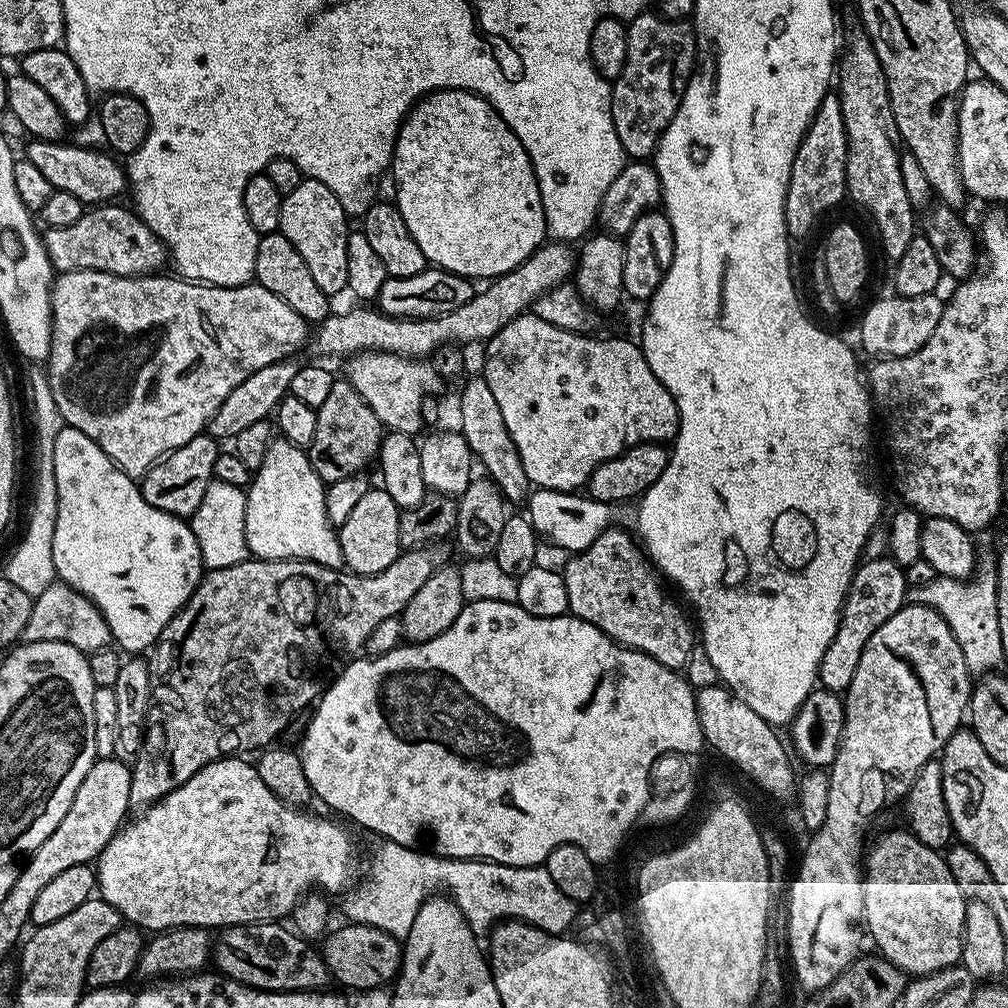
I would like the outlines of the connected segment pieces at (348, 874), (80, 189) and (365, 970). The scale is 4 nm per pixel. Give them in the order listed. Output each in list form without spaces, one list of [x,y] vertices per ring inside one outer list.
[[[225,758],[210,762],[202,770],[198,770],[198,774],[194,774],[190,778],[190,782],[182,782],[182,786],[178,786],[178,790],[166,794],[156,804],[150,805],[149,808],[139,813],[133,824],[125,823],[120,831],[114,834],[114,838],[110,838],[108,845],[102,849],[94,864],[98,896],[104,899],[101,901],[107,907],[118,910],[129,925],[140,930],[149,928],[149,933],[159,934],[173,928],[223,930],[232,928],[235,924],[280,922],[291,917],[294,906],[299,902],[300,897],[311,889],[308,888],[311,884],[317,884],[321,888],[317,888],[321,893],[329,894],[328,892],[341,891],[340,893],[343,893],[353,883],[352,875],[356,872],[356,844],[352,841],[351,834],[342,825],[335,824],[332,820],[315,820],[314,817],[304,813],[307,811],[282,803],[268,789],[266,782],[262,782],[262,778],[258,778],[255,767],[249,761],[247,764],[244,760],[247,759]]]
[[[32,138],[27,142],[26,159],[34,162],[34,166],[45,176],[46,182],[50,182],[52,189],[74,194],[74,198],[78,198],[86,206],[99,206],[115,201],[123,192],[125,195],[129,187],[125,165],[107,151],[95,152],[92,148],[79,148],[76,144],[64,144],[60,140]]]
[[[344,926],[341,932],[329,931],[323,937],[322,955],[325,966],[331,970],[333,981],[338,985],[345,984],[348,988],[355,990],[371,990],[381,986],[388,986],[395,981],[400,971],[400,961],[402,959],[402,944],[390,934],[378,930],[374,926],[363,926],[362,930],[356,926]]]

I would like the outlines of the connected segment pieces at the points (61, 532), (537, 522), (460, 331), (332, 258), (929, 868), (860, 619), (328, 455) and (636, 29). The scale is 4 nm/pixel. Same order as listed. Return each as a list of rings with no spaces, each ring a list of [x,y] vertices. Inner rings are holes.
[[[65,426],[54,438],[54,478],[58,486],[58,518],[54,526],[54,566],[56,567],[57,577],[63,583],[69,584],[74,590],[78,590],[94,606],[99,608],[102,618],[106,620],[106,626],[110,626],[115,647],[120,647],[124,654],[144,654],[151,649],[156,640],[162,634],[162,630],[167,627],[170,618],[178,614],[180,607],[194,594],[194,590],[200,585],[200,577],[204,575],[206,569],[204,560],[200,557],[198,542],[192,533],[191,523],[187,519],[166,514],[166,510],[158,510],[158,506],[150,506],[146,498],[140,492],[139,483],[133,477],[127,476],[111,458],[100,449],[82,430]]]
[[[540,486],[529,491],[526,507],[528,521],[534,526],[537,537],[543,543],[545,540],[546,543],[568,552],[567,554],[585,552],[594,542],[594,538],[598,538],[598,534],[605,532],[613,523],[613,505],[593,500],[587,494],[579,496],[576,492],[567,492],[563,487],[550,490],[546,486]]]
[[[545,242],[532,253],[530,258],[523,260],[514,270],[510,270],[505,276],[498,276],[487,286],[477,291],[466,302],[466,306],[458,306],[458,310],[450,310],[445,316],[433,316],[426,320],[409,320],[402,316],[388,316],[385,312],[377,310],[372,306],[356,306],[353,312],[340,312],[329,314],[321,324],[315,325],[314,335],[310,340],[310,348],[313,348],[320,356],[344,356],[351,358],[357,352],[389,352],[409,358],[428,358],[446,344],[465,346],[464,344],[476,344],[487,342],[492,339],[502,326],[509,324],[514,318],[525,315],[535,305],[539,296],[546,294],[559,284],[573,279],[578,256],[575,251],[571,252],[569,245],[564,242]]]
[[[305,179],[291,194],[283,196],[282,214],[278,231],[290,238],[290,246],[302,254],[302,262],[310,269],[314,283],[329,298],[336,298],[348,287],[348,271],[346,270],[346,242],[350,225],[344,213],[346,204],[335,191],[331,192],[328,184],[317,180]]]
[[[901,830],[901,832],[884,832],[876,841],[872,844],[872,849],[868,852],[868,864],[866,860],[866,867],[862,872],[862,879],[864,881],[864,923],[863,927],[872,935],[872,940],[876,943],[875,951],[879,953],[881,957],[887,963],[891,964],[893,969],[899,970],[909,977],[915,978],[917,976],[929,976],[935,972],[941,972],[947,968],[955,968],[961,963],[960,955],[963,948],[963,930],[964,923],[966,922],[966,910],[968,902],[964,895],[964,891],[960,889],[959,882],[954,878],[954,874],[950,870],[948,860],[945,859],[937,849],[926,846],[913,836],[911,832],[907,830]]]
[[[881,554],[877,560],[867,560],[857,567],[852,576],[848,596],[840,614],[840,625],[826,650],[824,661],[820,664],[819,683],[837,694],[848,691],[854,678],[854,670],[858,670],[858,658],[862,658],[862,650],[866,642],[870,642],[870,634],[874,634],[874,630],[878,630],[878,626],[882,626],[886,618],[904,607],[910,592],[904,569],[899,568],[887,555]]]
[[[346,378],[333,379],[330,395],[326,402],[316,409],[318,427],[314,429],[314,442],[307,448],[310,466],[323,480],[325,485],[332,485],[340,479],[361,475],[368,463],[377,459],[382,439],[382,425],[378,414],[366,406],[362,394],[354,390]]]
[[[652,10],[639,12],[633,20],[627,21],[626,27],[626,66],[622,66],[622,74],[611,81],[612,117],[625,157],[644,162],[655,153],[666,126],[670,126],[678,106],[684,101],[688,79],[698,64],[696,30],[688,20],[667,20]]]

